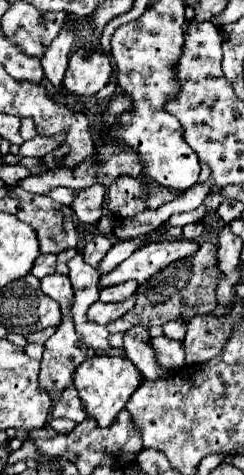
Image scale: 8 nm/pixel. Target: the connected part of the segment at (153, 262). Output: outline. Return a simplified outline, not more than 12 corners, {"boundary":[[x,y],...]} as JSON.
{"boundary":[[189,240],[149,242],[115,272],[99,288],[127,280],[143,284],[167,264],[199,250]]}

